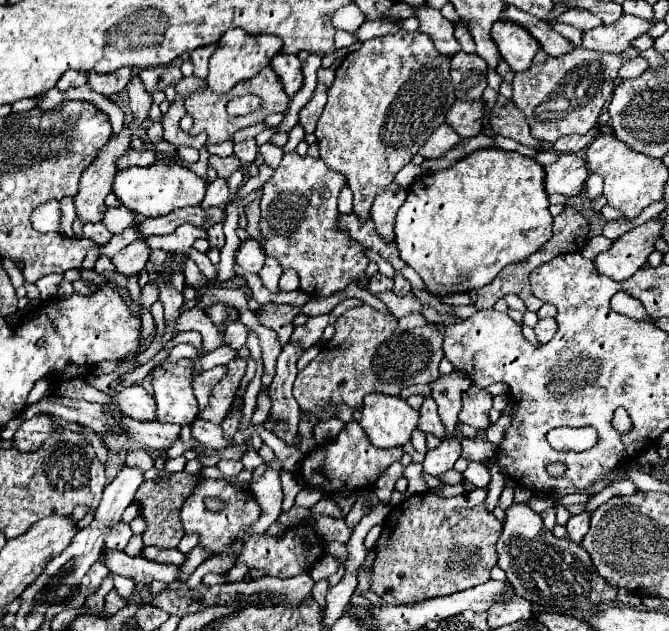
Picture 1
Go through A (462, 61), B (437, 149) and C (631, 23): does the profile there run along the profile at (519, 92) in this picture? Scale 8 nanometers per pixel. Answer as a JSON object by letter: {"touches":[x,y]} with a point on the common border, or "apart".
{"A":"apart","B":"apart","C":{"touches":[597,51]}}

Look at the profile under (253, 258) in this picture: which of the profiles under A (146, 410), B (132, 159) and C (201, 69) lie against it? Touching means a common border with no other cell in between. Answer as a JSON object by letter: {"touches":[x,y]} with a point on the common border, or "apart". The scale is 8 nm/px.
{"A":"apart","B":"apart","C":"apart"}

